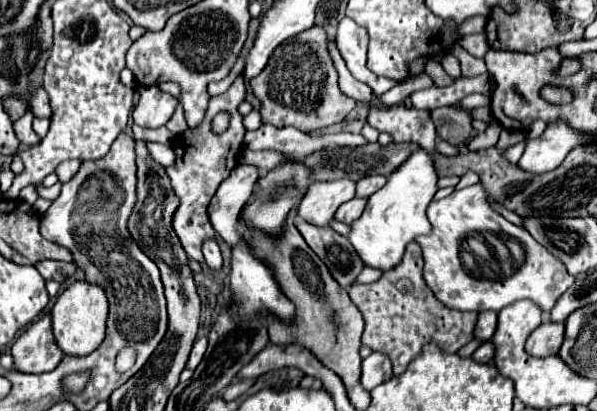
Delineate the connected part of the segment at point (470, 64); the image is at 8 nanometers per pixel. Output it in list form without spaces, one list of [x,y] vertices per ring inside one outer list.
[[[456,44],[456,48],[452,48],[452,52],[462,66],[462,74],[464,76],[480,76],[486,72],[486,62],[482,58],[474,58],[472,54],[468,54],[460,44]]]

